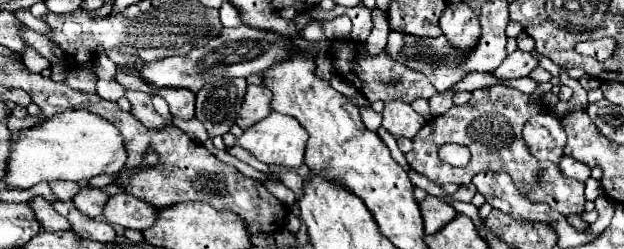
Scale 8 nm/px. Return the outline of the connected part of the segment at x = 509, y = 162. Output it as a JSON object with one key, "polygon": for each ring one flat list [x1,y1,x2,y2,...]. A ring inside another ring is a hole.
{"polygon":[[494,85,494,87,484,87,472,91,472,99,466,105,452,107,448,113,430,119,422,131,412,139,414,149,406,155,406,161,424,173,428,179,446,185,446,183,456,183,456,185,468,185,472,183,472,177,478,175,482,169,492,169,492,171,504,171,512,177,514,185,518,191,532,203,548,203,554,211,568,215,568,213,582,213,584,211,584,183,568,179,560,173,558,166,550,161,536,161,522,139,522,129,526,121,534,115,546,113,544,105,544,95,540,99,530,101,530,95,506,87,506,85],[442,143,458,143,466,145,472,151,472,159,466,167,452,167,444,161,438,159,438,147],[536,173,544,173,544,185,536,183]]}

